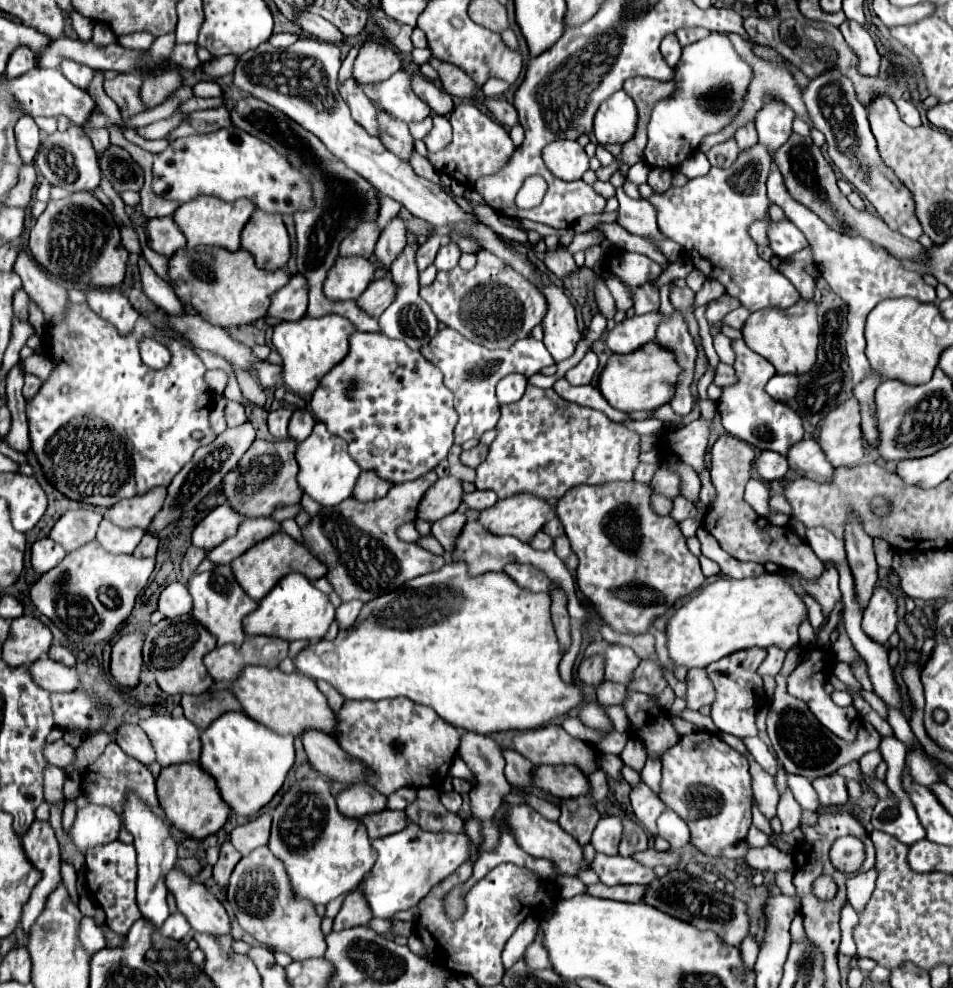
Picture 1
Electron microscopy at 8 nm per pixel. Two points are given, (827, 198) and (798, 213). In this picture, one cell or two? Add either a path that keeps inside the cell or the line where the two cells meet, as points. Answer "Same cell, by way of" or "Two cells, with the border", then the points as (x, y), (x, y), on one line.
Two cells, with the border (784, 176), (785, 185), (797, 201), (810, 208), (812, 212), (815, 212), (829, 227), (845, 234)

